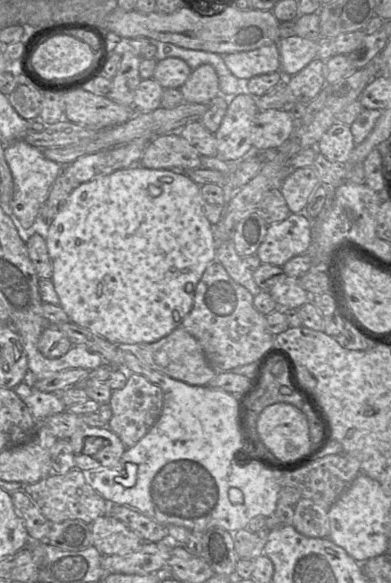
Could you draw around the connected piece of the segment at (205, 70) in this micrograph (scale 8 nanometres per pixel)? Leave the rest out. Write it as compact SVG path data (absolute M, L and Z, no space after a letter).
M201 65L193 69L179 89L186 103L211 103L220 95L219 79L211 65Z

